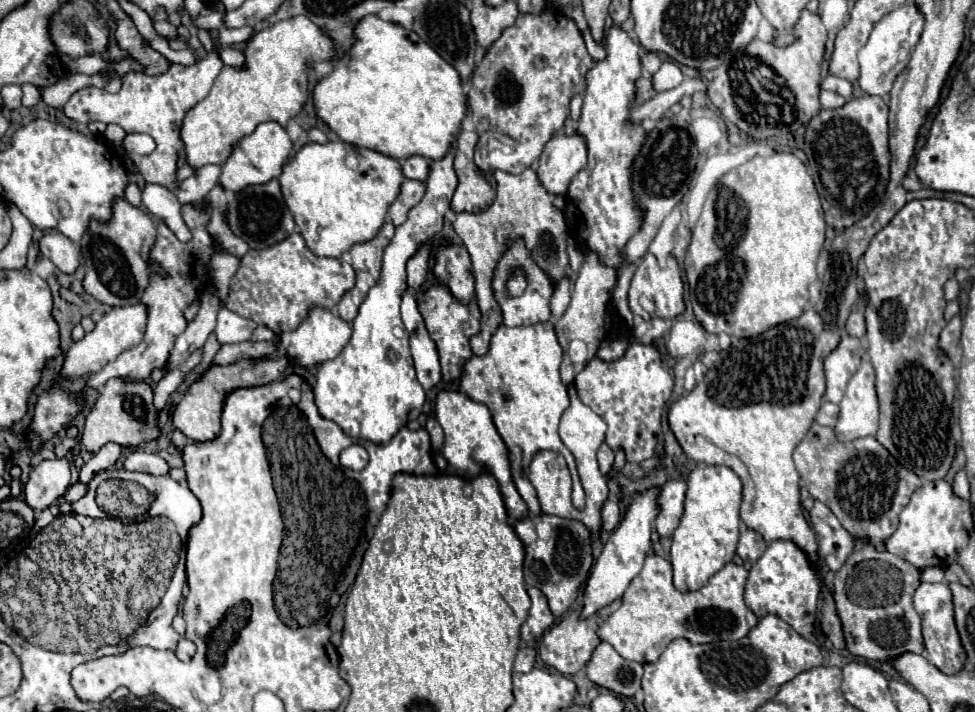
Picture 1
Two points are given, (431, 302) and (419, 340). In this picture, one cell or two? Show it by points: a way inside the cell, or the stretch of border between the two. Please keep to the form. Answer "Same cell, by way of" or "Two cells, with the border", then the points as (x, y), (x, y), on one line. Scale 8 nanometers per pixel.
Two cells, with the border (418, 299), (418, 308), (420, 309), (420, 314), (424, 317), (428, 334), (436, 343), (436, 348), (438, 349), (443, 381)

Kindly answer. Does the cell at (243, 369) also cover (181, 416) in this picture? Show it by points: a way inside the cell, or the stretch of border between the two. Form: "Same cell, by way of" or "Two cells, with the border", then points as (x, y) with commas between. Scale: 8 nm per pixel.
Same cell, by way of (209, 386)

